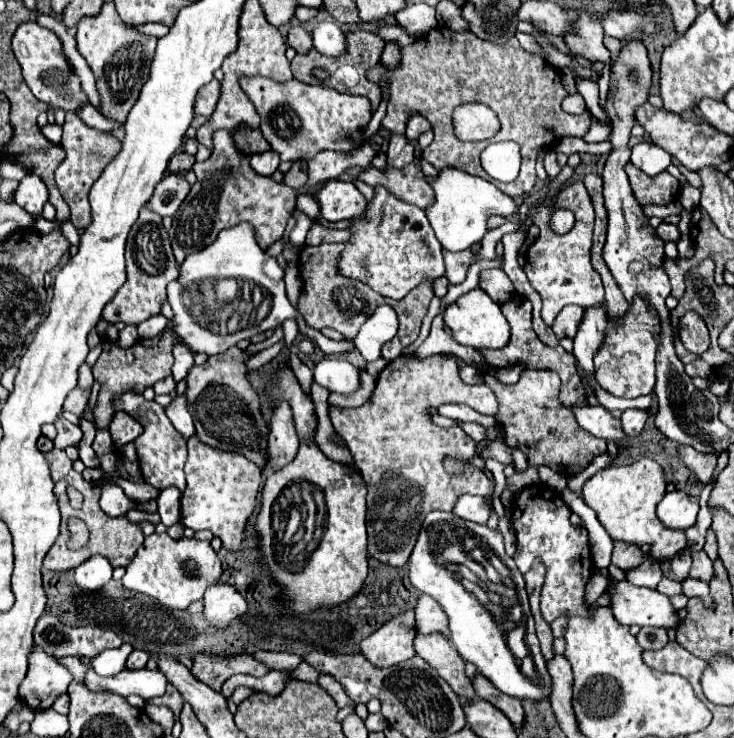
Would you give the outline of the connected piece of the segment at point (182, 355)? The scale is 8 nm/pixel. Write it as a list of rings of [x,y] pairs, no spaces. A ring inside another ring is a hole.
[[[178,344],[178,346],[174,346],[174,366],[172,366],[172,376],[174,376],[174,380],[176,382],[180,382],[180,380],[184,380],[188,374],[188,368],[192,368],[194,366],[194,356],[188,352],[188,348],[186,346],[182,346],[182,344]]]

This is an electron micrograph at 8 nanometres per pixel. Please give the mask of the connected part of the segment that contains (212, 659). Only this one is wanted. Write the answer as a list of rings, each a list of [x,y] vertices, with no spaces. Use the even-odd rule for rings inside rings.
[[[194,654],[192,656],[192,676],[204,682],[208,688],[218,690],[222,684],[234,674],[250,674],[250,676],[264,676],[268,674],[268,666],[256,662],[250,654],[236,654],[236,656],[218,656],[218,654]]]

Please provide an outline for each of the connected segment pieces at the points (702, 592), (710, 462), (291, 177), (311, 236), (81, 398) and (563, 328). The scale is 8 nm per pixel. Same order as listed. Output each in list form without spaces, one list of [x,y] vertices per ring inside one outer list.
[[[686,578],[684,582],[681,583],[683,594],[686,594],[688,598],[704,598],[708,600],[708,584],[702,582],[702,580],[696,580],[696,578]]]
[[[680,446],[680,458],[686,462],[686,466],[690,470],[696,472],[696,476],[700,478],[700,482],[710,484],[712,472],[714,472],[716,460],[718,460],[716,454],[700,454],[700,452],[696,452],[690,446]]]
[[[294,162],[292,168],[284,174],[284,184],[286,186],[292,186],[292,188],[300,188],[304,186],[308,180],[308,174],[306,174],[306,164],[304,162]]]
[[[316,222],[306,236],[306,244],[318,246],[322,242],[342,242],[342,240],[348,240],[348,238],[350,238],[348,230],[332,230],[332,228],[324,228],[322,224]]]
[[[76,388],[68,398],[66,398],[66,404],[64,404],[64,410],[68,412],[74,412],[78,416],[84,414],[86,420],[94,422],[94,412],[88,410],[88,400],[90,400],[90,390],[84,390],[84,388]]]
[[[572,304],[572,306],[564,306],[562,312],[556,316],[552,330],[556,334],[556,338],[574,338],[580,326],[580,320],[584,316],[584,308]]]

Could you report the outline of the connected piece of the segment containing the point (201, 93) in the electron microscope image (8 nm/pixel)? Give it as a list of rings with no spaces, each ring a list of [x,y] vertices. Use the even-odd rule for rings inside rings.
[[[210,80],[206,86],[202,86],[198,90],[196,102],[194,102],[194,114],[202,114],[202,116],[212,116],[216,104],[218,104],[218,96],[220,96],[220,82],[218,80]]]

